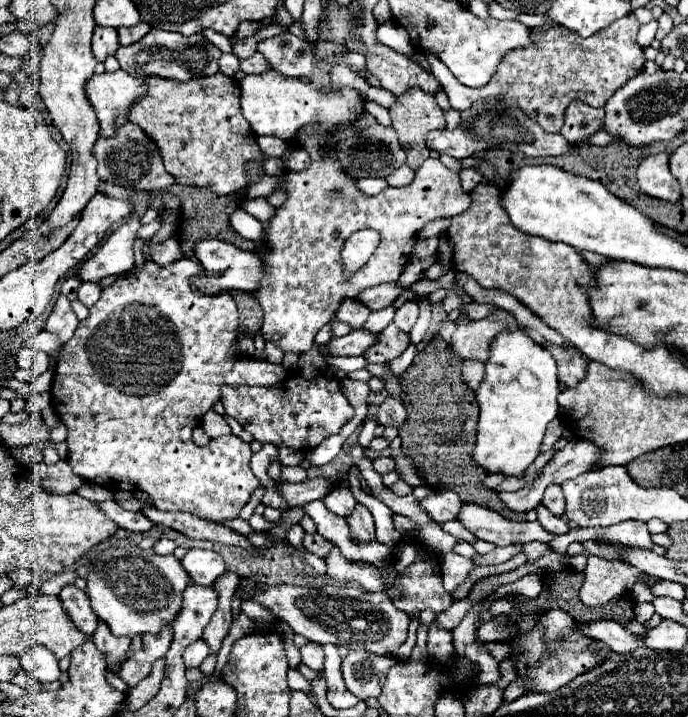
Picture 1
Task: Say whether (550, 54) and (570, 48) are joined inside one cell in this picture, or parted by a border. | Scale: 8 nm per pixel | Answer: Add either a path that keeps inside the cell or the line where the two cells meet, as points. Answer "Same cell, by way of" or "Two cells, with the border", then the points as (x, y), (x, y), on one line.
Same cell, by way of (557, 58)

